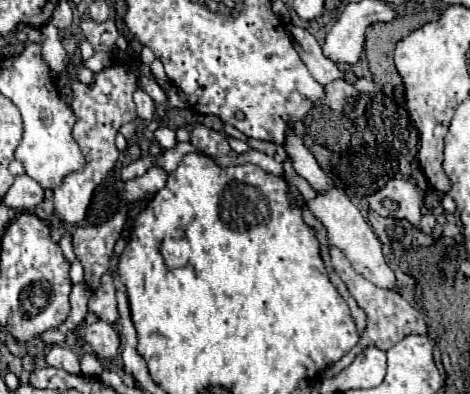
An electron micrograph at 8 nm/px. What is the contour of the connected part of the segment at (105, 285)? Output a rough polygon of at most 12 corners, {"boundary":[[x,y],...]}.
{"boundary":[[120,237],[110,268],[88,300],[88,312],[114,324],[118,320],[113,274],[127,239]]}

